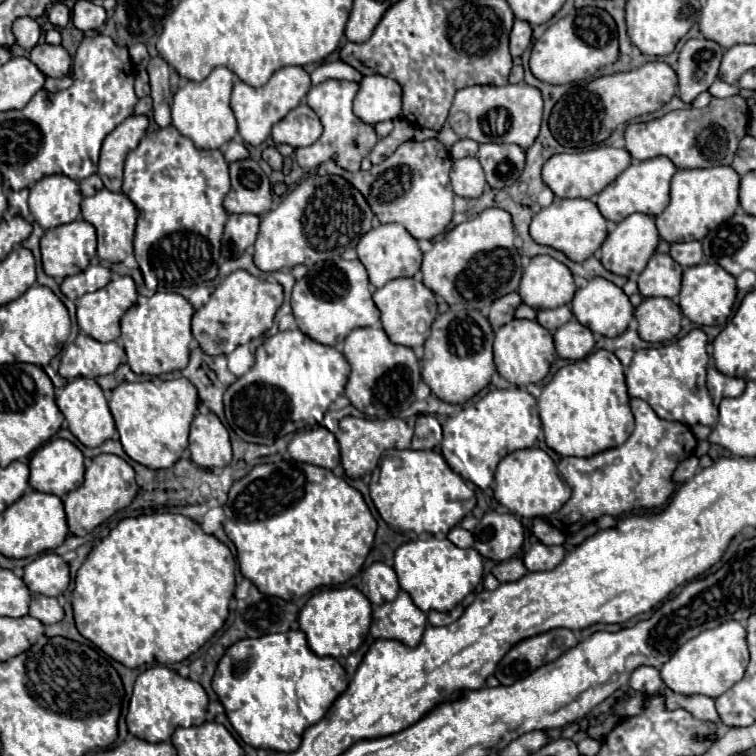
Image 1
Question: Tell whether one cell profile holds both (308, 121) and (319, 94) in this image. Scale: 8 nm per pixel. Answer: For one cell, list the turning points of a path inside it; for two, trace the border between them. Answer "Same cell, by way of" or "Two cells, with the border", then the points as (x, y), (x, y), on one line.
Two cells, with the border (295, 150), (312, 145), (323, 133), (323, 125), (320, 118), (304, 101)

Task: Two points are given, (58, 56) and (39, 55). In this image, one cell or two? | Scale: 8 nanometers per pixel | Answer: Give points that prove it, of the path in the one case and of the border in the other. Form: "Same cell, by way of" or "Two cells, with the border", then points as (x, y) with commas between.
Same cell, by way of (48, 61)

